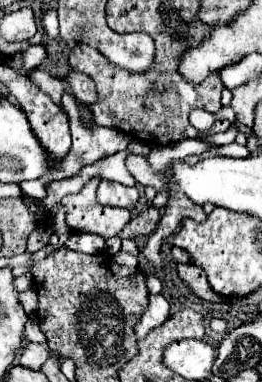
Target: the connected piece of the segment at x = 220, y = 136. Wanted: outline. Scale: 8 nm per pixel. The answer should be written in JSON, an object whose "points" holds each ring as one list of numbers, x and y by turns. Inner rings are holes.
{"points":[[232,124,231,127,225,132,217,133,212,136,207,136,199,139,206,143,212,143,214,145,222,146,234,142,238,133,239,129,237,125]]}

